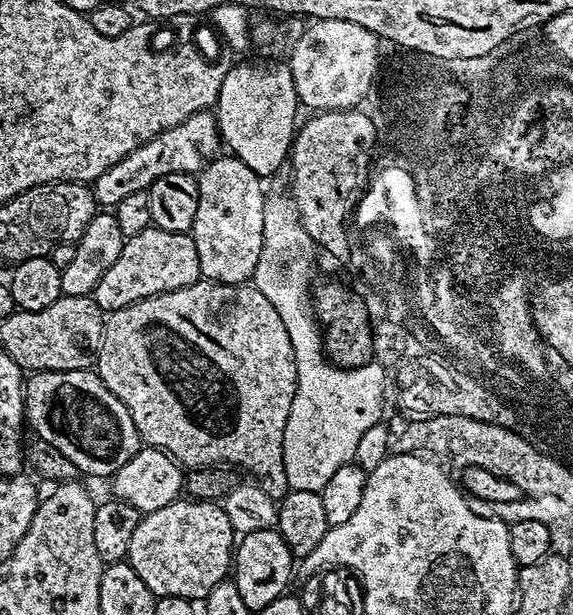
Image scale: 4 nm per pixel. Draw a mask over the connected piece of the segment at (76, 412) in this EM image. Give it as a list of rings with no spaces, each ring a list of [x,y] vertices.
[[[93,369],[88,370],[39,370],[31,373],[24,382],[26,388],[26,422],[35,430],[37,437],[62,452],[83,475],[109,479],[117,470],[124,468],[143,445],[142,437],[132,424],[128,408],[105,384]]]

